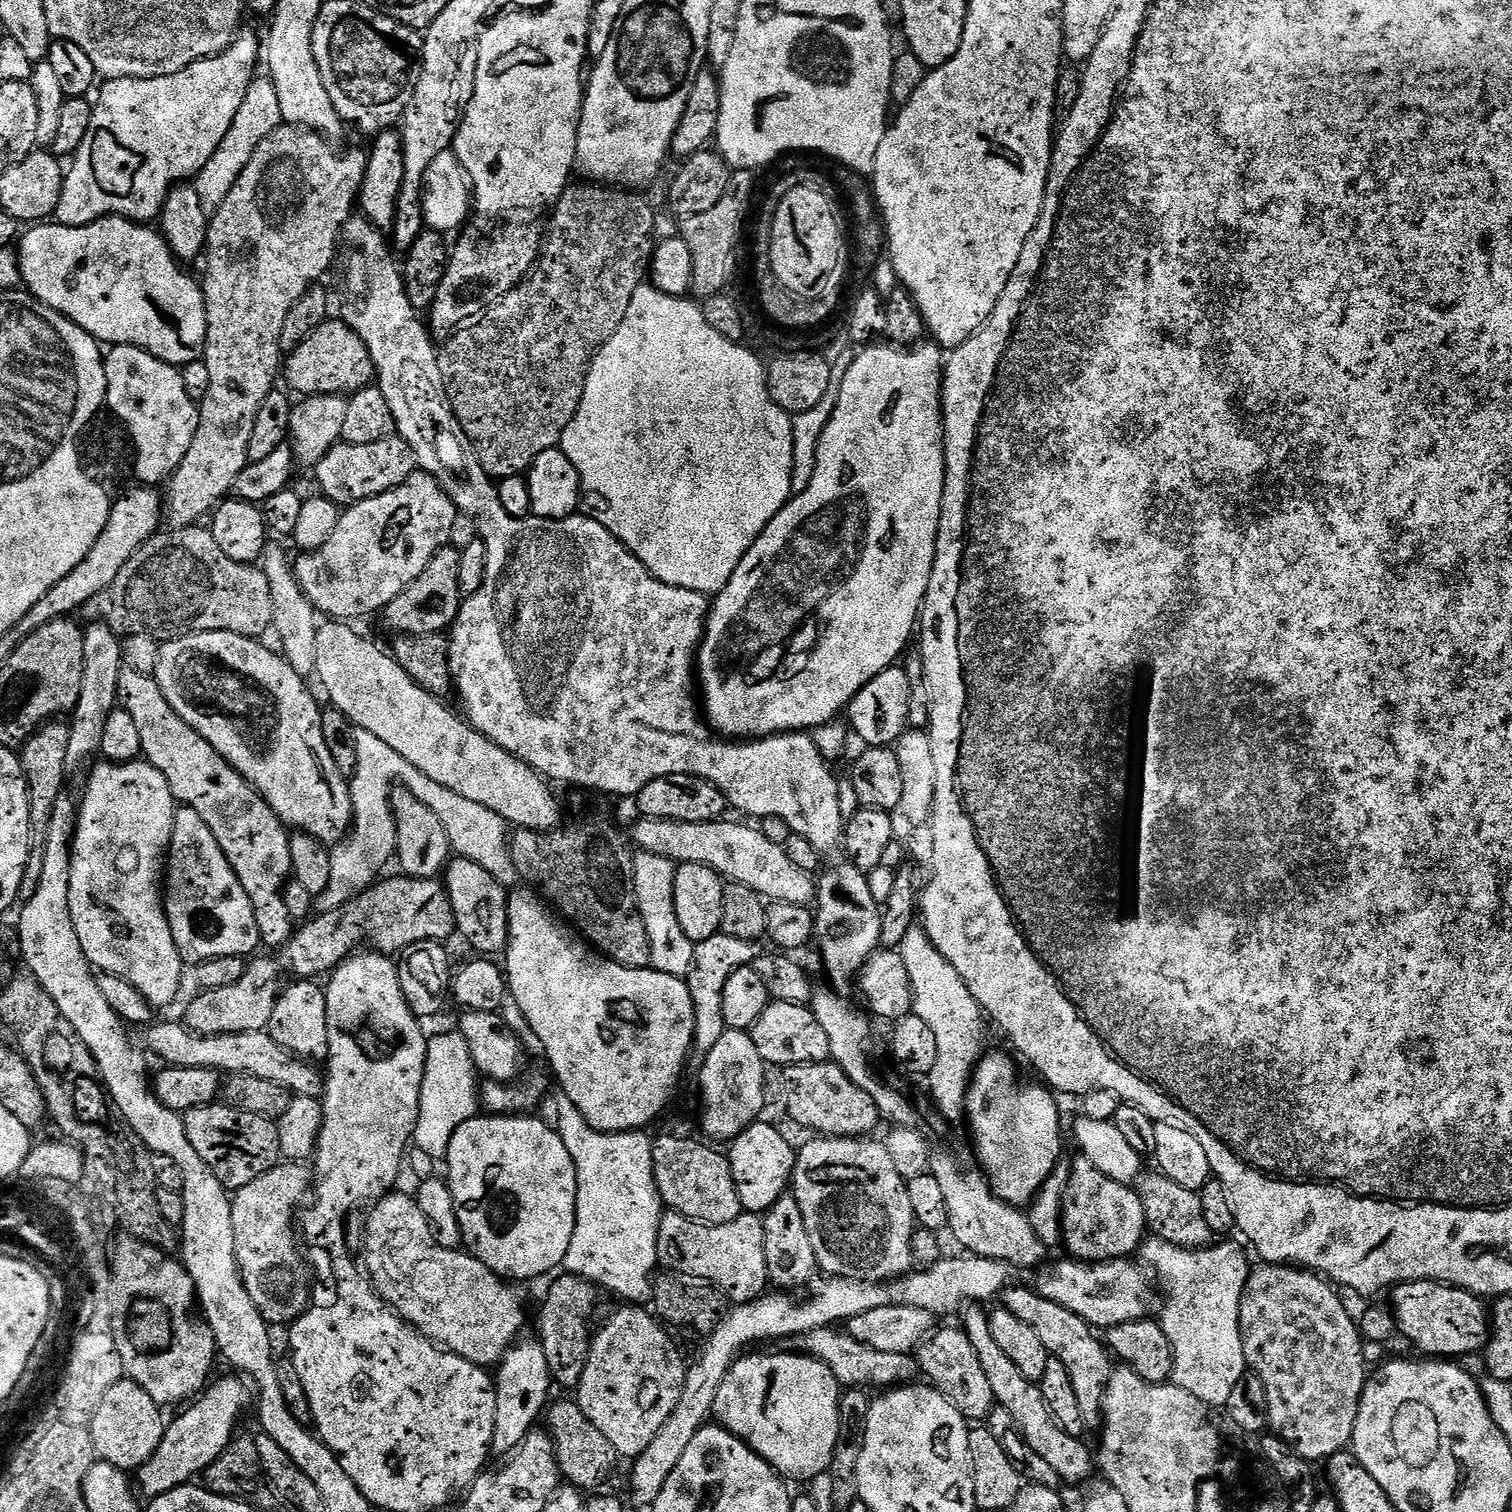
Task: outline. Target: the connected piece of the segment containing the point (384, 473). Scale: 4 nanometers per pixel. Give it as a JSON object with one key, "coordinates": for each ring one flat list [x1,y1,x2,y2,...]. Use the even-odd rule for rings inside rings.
{"coordinates":[[399,434,382,438,378,442,346,444,339,442,314,467,319,491,341,506,357,504,359,500,374,498,378,494,397,488,410,473,417,471,416,453]]}

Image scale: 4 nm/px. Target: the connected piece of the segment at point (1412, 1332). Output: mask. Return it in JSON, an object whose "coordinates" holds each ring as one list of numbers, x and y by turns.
{"coordinates":[[1406,1280,1391,1289,1390,1307,1400,1323,1399,1335,1405,1336,1419,1355,1424,1358,1461,1358,1474,1355,1488,1343,1490,1331,1490,1308,1481,1297,1475,1296,1464,1288,1454,1288,1451,1284,1442,1284,1439,1280]]}

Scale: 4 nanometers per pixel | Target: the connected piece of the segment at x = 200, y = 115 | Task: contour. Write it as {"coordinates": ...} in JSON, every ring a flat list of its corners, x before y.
{"coordinates":[[241,30,237,32,236,39,233,40,229,48,222,50,217,56,209,56,206,60,199,60,190,66,186,66,186,70,178,70,178,74,146,78,145,80,138,80,134,76,108,80,105,83,104,93,100,96,100,101,98,99,95,101,90,130,86,130,86,138,82,138,82,146,75,156,71,157,70,167,67,169,64,178,62,198,56,207,55,219,68,228,93,224,95,220,100,220,104,216,125,216,126,219,137,222,155,221,164,210,164,203,168,198,169,190,181,182,191,181,202,170,202,166,206,166,206,162,210,162,210,158,214,158,214,150,218,150,218,146,222,146,222,138,226,138,230,126,234,126,234,118,238,115,238,109,242,107,242,102,246,98,246,90,250,90,252,81,257,79,256,63,261,63,261,60,261,37,259,40,254,33]]}

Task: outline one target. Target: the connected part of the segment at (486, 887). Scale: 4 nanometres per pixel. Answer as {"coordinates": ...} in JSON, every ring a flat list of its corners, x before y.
{"coordinates":[[453,858,449,860,448,867,444,869,442,873,442,883,445,888,447,888,448,893,450,894,450,904,454,906,454,916,456,918,456,930,459,936,459,939,464,939,466,943,469,944,470,947,473,948,473,953,479,954,484,958,496,958,507,949,508,946,508,894,509,889,507,887,503,888,500,885,501,877,497,875,497,873,491,872,490,870,482,870,482,866,478,866,478,862,470,862,469,860,465,860,463,858]]}

